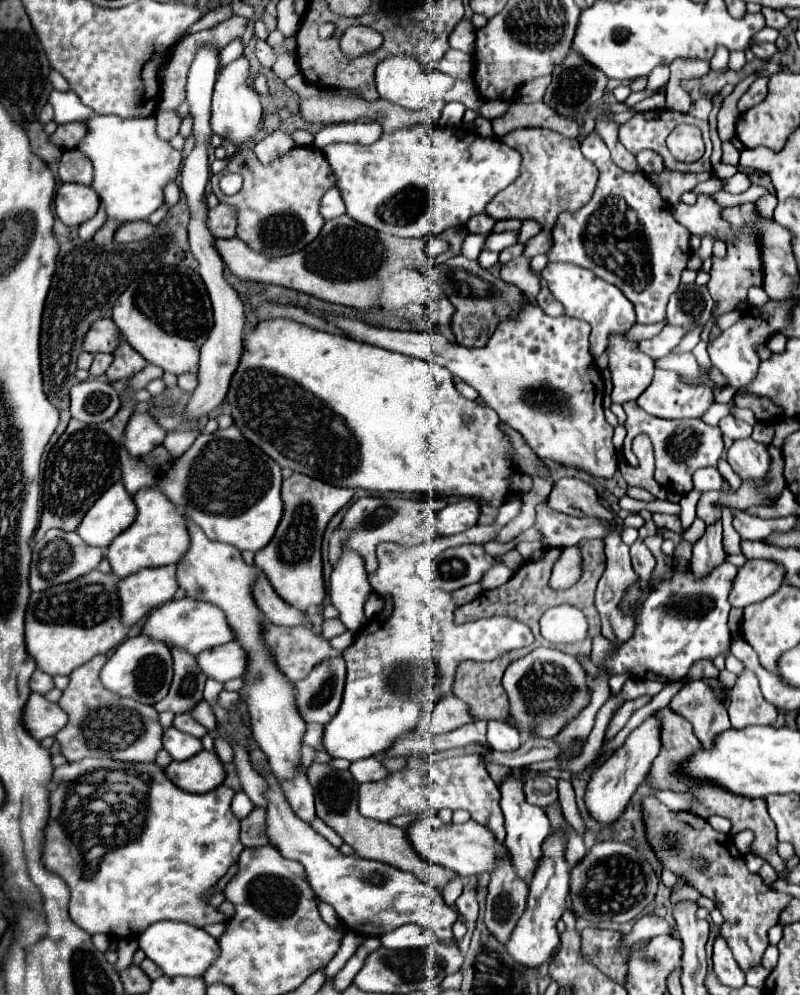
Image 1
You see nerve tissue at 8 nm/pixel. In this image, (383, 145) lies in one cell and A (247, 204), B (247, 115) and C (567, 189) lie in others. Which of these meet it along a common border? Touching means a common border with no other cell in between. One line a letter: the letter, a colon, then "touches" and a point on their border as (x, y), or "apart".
A: touches (331, 167)
B: apart
C: touches (516, 178)

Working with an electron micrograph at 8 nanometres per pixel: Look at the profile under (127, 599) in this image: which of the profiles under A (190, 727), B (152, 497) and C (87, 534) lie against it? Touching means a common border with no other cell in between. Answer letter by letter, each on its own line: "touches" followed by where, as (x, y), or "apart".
A: apart
B: touches (146, 568)
C: apart

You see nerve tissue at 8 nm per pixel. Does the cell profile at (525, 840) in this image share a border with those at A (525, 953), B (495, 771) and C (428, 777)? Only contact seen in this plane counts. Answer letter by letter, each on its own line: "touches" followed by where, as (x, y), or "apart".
A: touches (541, 857)
B: touches (505, 777)
C: touches (502, 815)

